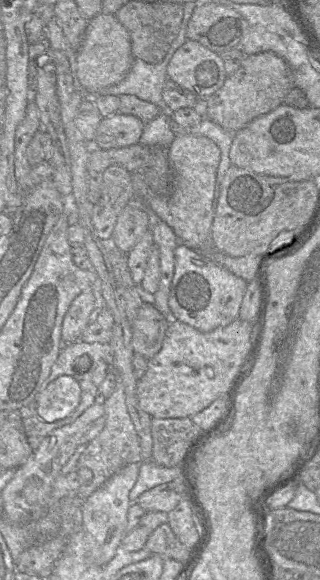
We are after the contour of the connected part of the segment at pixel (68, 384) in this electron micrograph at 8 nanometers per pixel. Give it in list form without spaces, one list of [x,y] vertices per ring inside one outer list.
[[[59,376],[33,399],[38,419],[45,422],[60,422],[72,413],[81,399],[79,383],[71,376]]]

